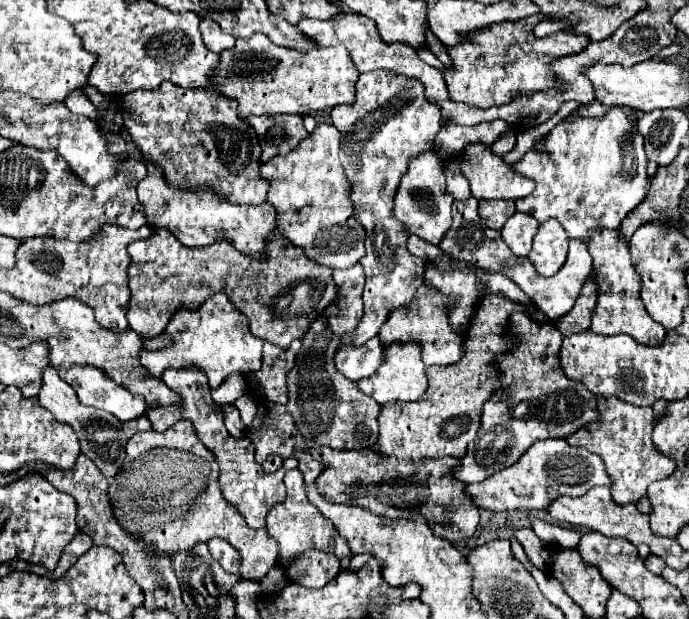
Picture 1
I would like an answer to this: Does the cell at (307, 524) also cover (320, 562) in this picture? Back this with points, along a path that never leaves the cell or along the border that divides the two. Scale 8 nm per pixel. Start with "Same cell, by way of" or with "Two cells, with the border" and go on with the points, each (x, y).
Two cells, with the border (290, 565), (294, 563), (294, 559), (297, 559), (298, 555), (303, 555), (306, 551), (325, 551), (327, 554), (337, 555), (337, 558), (340, 559)

